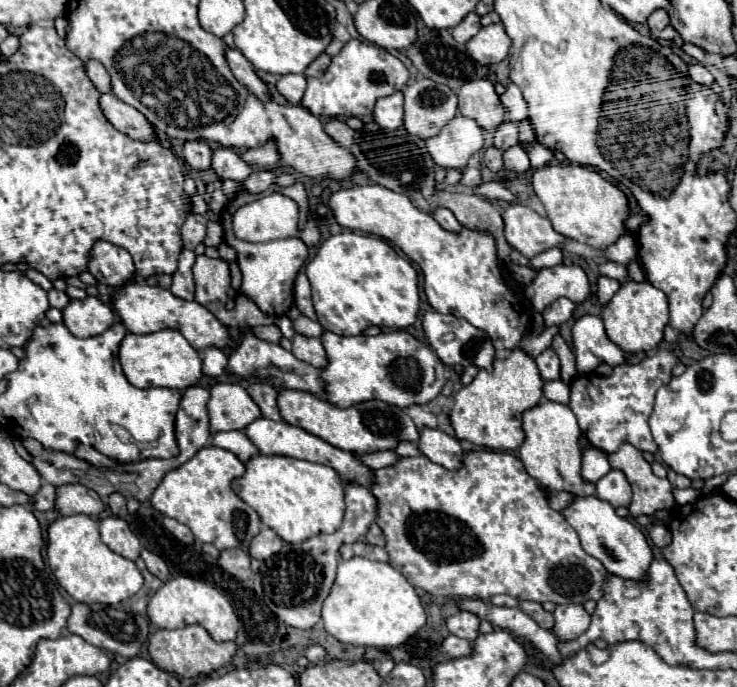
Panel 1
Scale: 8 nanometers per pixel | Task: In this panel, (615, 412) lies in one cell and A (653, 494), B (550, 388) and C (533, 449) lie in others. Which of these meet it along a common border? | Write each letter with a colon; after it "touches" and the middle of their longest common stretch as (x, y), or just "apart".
A: touches (622, 444)
B: touches (569, 394)
C: touches (576, 419)

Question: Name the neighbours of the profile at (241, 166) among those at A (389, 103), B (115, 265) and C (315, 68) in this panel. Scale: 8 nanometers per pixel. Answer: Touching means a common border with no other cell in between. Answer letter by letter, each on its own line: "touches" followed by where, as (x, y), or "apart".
A: apart
B: apart
C: apart

